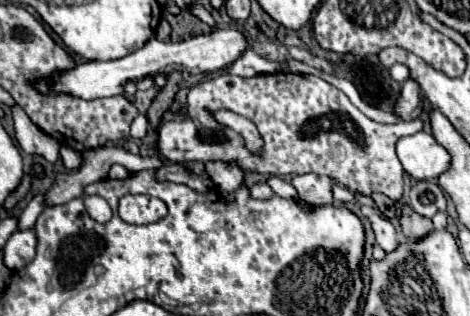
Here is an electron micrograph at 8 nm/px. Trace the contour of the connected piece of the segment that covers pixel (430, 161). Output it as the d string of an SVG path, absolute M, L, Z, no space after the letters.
M430 132L404 136L396 144L396 156L414 180L438 178L450 164L450 154L434 140Z

